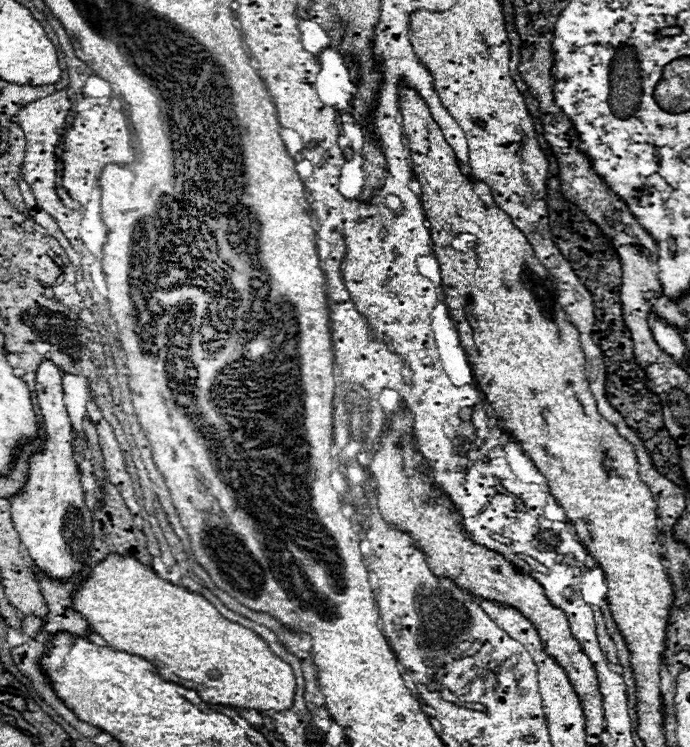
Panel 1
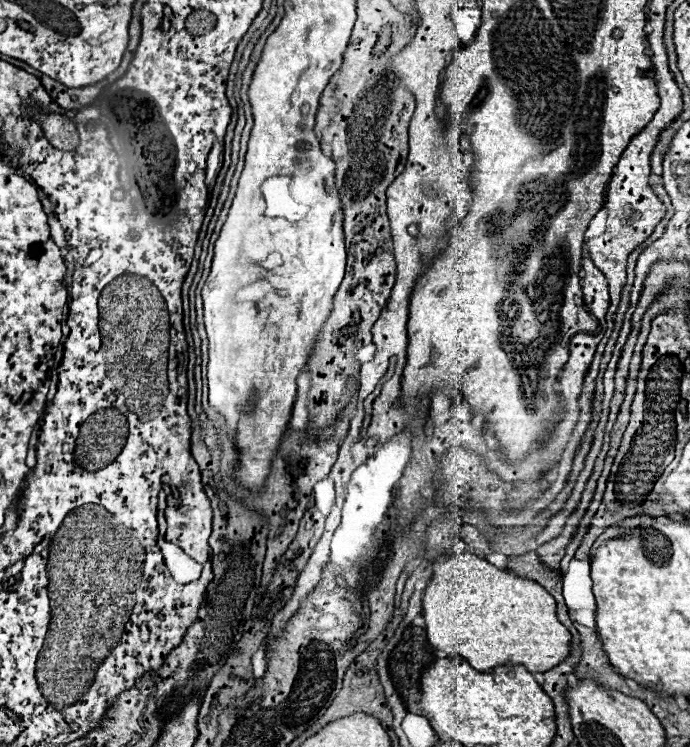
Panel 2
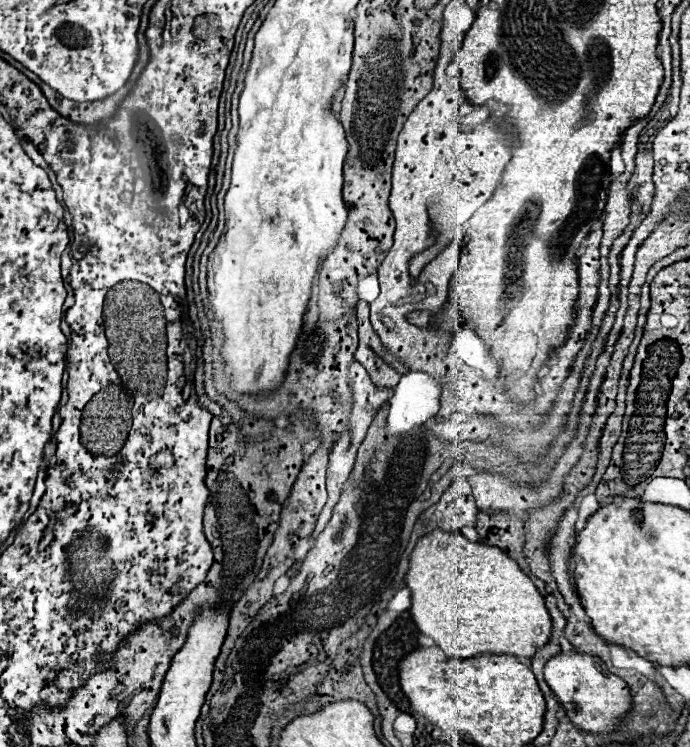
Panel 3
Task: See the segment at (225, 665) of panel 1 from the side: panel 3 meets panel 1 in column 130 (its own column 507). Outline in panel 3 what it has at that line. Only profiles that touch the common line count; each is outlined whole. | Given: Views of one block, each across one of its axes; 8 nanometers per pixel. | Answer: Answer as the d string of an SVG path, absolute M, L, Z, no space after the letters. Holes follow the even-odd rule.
M434 530L422 536L412 552L406 584L412 590L412 618L418 630L432 638L446 654L458 658L474 658L480 654L514 654L532 660L552 636L552 620L544 604L544 596L532 580L518 568L512 558L506 558L498 548L486 542L470 542L464 534L446 534Z

